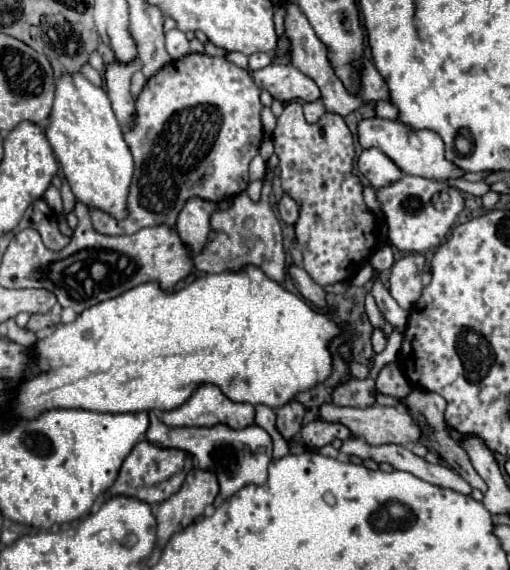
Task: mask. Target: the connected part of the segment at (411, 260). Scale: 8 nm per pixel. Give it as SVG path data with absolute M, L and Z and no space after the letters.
M408 253L392 265L390 275L390 295L398 301L398 305L410 311L416 305L416 299L422 291L422 271L424 271L424 253Z

